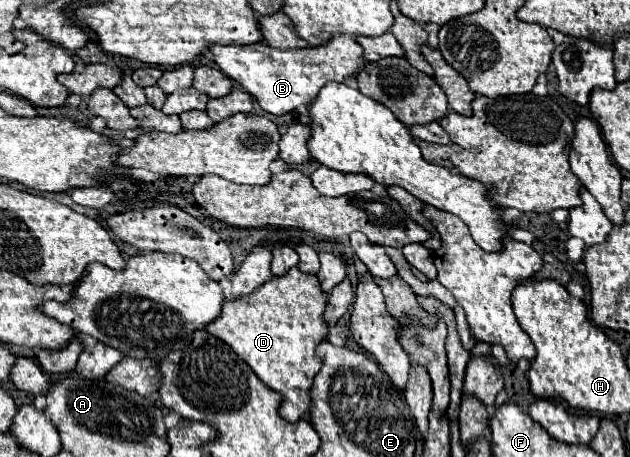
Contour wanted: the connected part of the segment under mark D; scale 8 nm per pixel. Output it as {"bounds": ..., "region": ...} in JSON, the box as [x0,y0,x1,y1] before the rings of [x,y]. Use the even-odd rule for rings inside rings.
{"bounds":[204,267,328,421],"region":[[[292,267],[282,277],[272,277],[248,295],[226,299],[222,303],[222,313],[204,329],[230,345],[230,349],[250,365],[264,385],[282,395],[278,411],[284,419],[298,421],[308,413],[308,389],[322,363],[314,355],[314,349],[328,335],[328,327],[322,321],[324,305],[326,297],[318,287],[316,275]]]}

